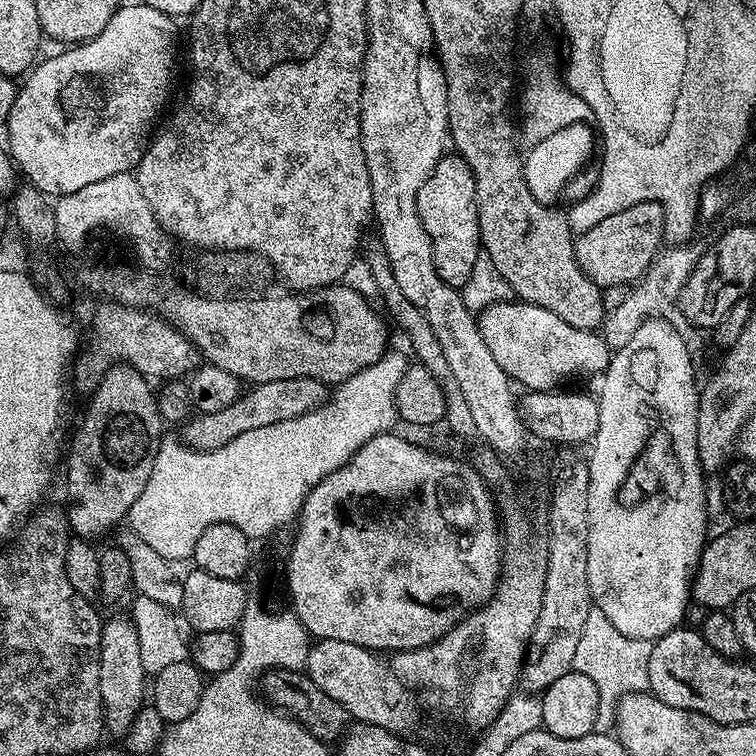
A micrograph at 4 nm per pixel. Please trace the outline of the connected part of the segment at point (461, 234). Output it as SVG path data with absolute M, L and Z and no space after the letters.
M459 154L441 156L430 178L422 182L422 190L418 190L418 218L422 218L422 226L426 234L430 234L430 246L438 278L442 278L442 282L446 282L446 286L451 288L461 289L466 286L470 274L473 273L475 259L482 249L476 213L474 174Z

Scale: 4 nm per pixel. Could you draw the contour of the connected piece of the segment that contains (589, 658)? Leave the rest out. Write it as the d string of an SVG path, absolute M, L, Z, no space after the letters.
M594 606L586 614L586 626L582 626L582 638L578 638L578 650L574 650L575 671L586 674L594 686L598 686L598 718L596 731L611 733L616 723L616 708L626 694L647 692L648 667L653 641L626 638L610 623L610 618Z

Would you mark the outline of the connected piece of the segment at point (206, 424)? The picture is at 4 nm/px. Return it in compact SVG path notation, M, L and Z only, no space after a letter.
M278 378L278 382L262 382L251 385L226 410L201 412L193 415L183 425L183 443L198 452L213 452L238 438L238 434L246 434L246 430L259 430L261 426L274 426L274 422L286 422L290 418L298 418L302 414L320 408L328 401L329 385L314 378Z

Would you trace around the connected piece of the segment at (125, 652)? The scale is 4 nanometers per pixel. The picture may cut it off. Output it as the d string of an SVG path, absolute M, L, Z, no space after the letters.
M131 619L112 620L100 629L100 669L98 690L102 690L104 723L107 735L127 737L134 718L145 707L146 675L141 661L141 647L138 646L138 631Z

